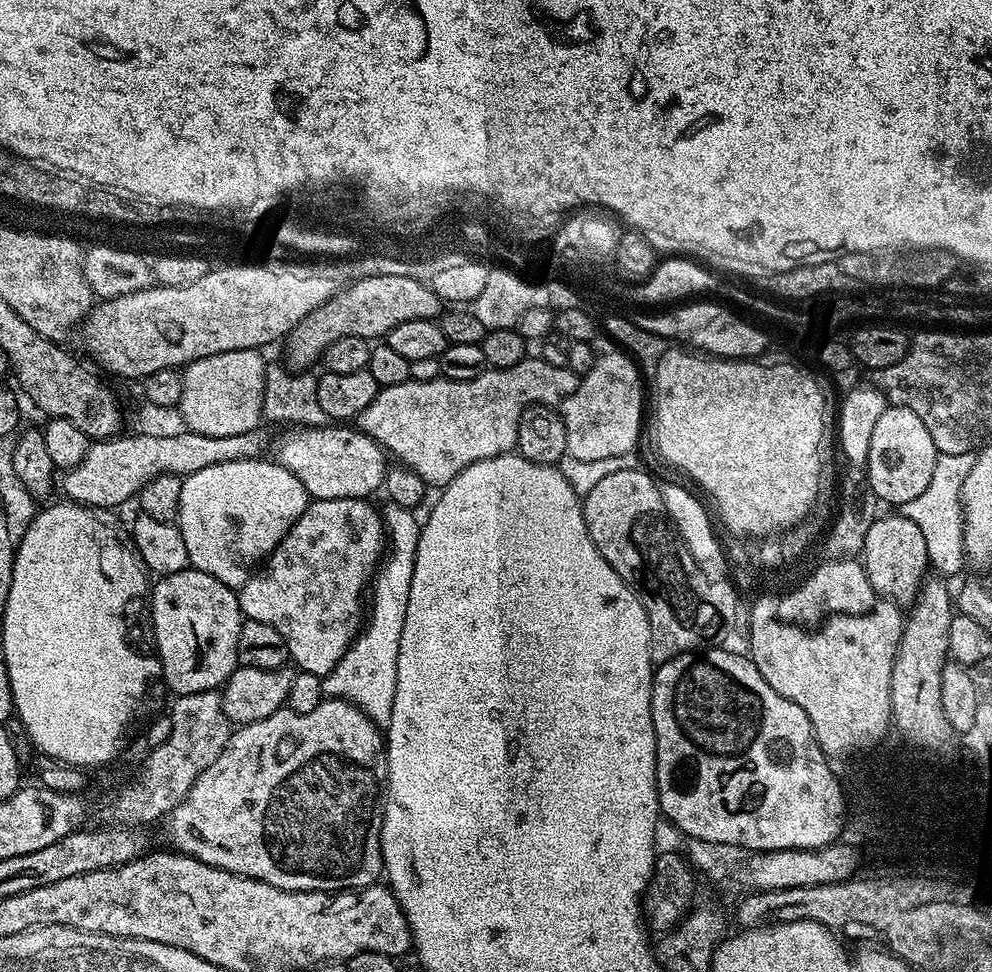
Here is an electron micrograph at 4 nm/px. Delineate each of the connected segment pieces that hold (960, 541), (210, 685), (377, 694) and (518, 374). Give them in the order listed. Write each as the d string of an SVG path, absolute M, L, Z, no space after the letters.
M976 452L966 454L939 454L934 462L934 474L926 485L926 490L918 494L918 498L910 498L910 502L899 505L899 515L910 518L918 530L922 530L922 539L926 542L928 563L933 573L944 578L953 578L964 568L964 504L961 502L962 488L966 482L966 474L976 461Z
M189 566L169 576L161 576L151 585L150 616L151 612L152 628L156 631L154 648L160 658L162 680L173 688L173 693L185 696L195 692L210 692L227 684L228 677L238 667L236 651L242 623L240 598L233 589L218 582L218 578Z
M389 503L388 509L383 509L384 526L386 529L386 555L383 557L382 563L376 570L375 577L370 585L370 611L366 616L366 623L363 625L362 634L352 641L352 645L346 650L346 654L338 662L338 666L334 666L334 670L330 670L327 676L322 679L322 690L325 697L335 698L337 700L348 700L355 708L360 708L377 726L386 726L390 722L390 714L394 714L394 686L396 685L396 671L398 670L398 646L402 638L402 626L406 622L406 602L410 602L410 578L414 578L414 558L418 554L418 538L420 537L421 521L416 520L417 513L411 508L403 508L397 504Z
M526 358L518 366L499 370L486 370L478 378L469 380L446 380L439 378L432 381L408 379L402 386L380 388L374 402L366 406L356 417L354 424L371 440L379 444L385 453L397 456L399 463L412 468L424 479L425 485L442 490L466 466L482 462L486 458L503 456L511 453L518 438L518 422L524 409L529 404L563 405L564 399L580 385L581 377L575 376L568 366L550 366L550 362L539 358Z

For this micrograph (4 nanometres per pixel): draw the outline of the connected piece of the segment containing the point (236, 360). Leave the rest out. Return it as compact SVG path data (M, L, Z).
M257 349L208 355L183 369L183 390L178 405L189 431L207 437L242 434L259 427L267 363Z

